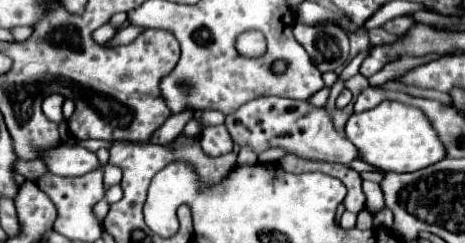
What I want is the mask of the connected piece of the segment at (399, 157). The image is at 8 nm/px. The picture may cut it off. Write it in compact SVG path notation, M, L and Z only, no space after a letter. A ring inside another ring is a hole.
M382 102L362 114L352 114L344 126L344 136L356 146L360 160L384 172L414 172L442 160L444 148L422 110L398 102Z

